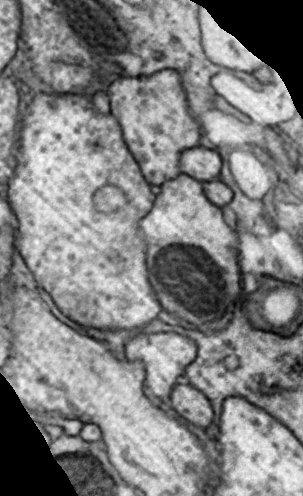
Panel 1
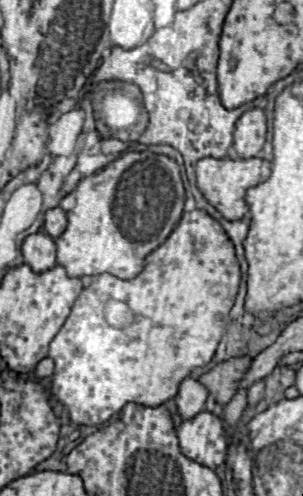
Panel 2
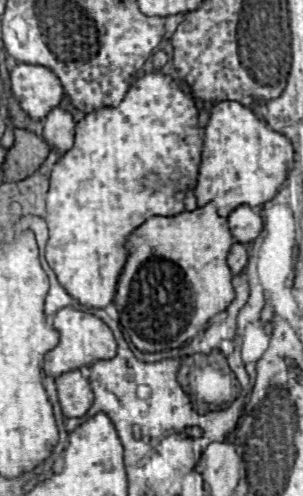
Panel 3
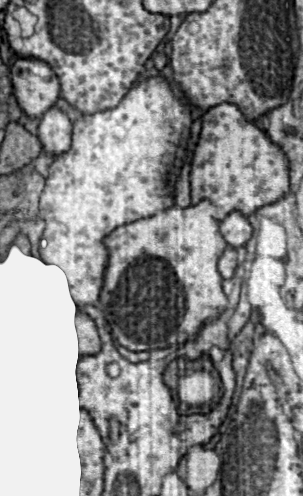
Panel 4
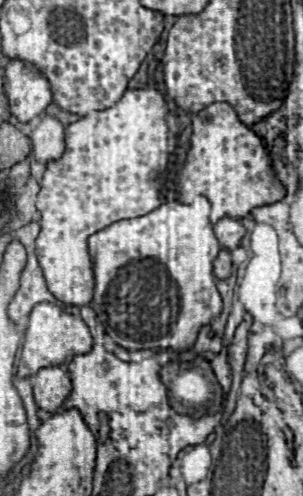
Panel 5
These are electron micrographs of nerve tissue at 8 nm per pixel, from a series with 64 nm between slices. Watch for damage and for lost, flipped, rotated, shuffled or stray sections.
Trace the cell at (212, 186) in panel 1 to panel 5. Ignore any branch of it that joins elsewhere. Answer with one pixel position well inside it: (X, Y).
(222, 268)

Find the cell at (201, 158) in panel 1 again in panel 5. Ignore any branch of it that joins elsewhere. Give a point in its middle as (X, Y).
(230, 231)

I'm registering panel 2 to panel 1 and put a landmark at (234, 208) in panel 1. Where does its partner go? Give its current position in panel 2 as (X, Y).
(59, 201)

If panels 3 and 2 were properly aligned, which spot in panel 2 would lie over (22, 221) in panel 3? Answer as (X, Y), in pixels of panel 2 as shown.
(254, 312)

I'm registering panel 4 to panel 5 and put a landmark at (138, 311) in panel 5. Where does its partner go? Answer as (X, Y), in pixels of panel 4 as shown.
(145, 314)

